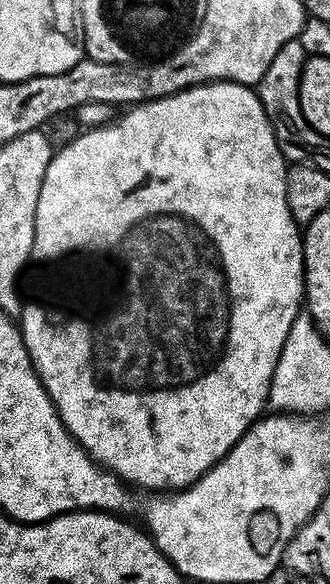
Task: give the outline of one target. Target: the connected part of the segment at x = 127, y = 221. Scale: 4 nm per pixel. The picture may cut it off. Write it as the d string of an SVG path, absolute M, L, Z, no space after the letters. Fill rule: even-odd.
M203 83L203 84L202 84L202 85L198 85L198 86L197 86L197 87L191 87L191 88L190 88L190 89L186 89L186 90L185 90L185 91L179 91L179 92L178 92L178 93L174 93L174 94L173 94L173 95L171 95L171 96L170 96L170 97L162 97L162 98L161 98L161 99L155 99L155 100L154 100L154 101L150 101L150 102L149 102L149 103L137 103L137 104L136 104L136 106L135 106L135 107L130 107L130 108L127 108L127 110L125 110L125 111L124 111L124 112L123 112L123 114L121 114L121 115L124 115L124 116L122 116L122 117L121 117L121 119L120 119L120 116L119 116L119 117L116 117L116 118L113 118L113 120L112 120L112 122L111 122L111 123L108 123L108 124L106 124L106 126L104 126L104 127L93 127L93 128L91 128L91 129L88 129L88 130L85 130L85 131L84 131L84 132L83 132L83 133L80 133L80 134L84 134L84 135L80 135L80 136L78 136L78 137L77 137L77 139L76 139L76 140L74 140L74 141L73 141L73 143L68 143L68 144L66 144L66 145L65 145L65 147L64 147L64 148L62 148L62 149L61 149L61 151L60 151L60 148L59 148L59 150L57 150L57 151L56 151L56 152L55 152L55 154L53 154L53 156L52 156L52 160L51 160L51 161L50 161L50 165L49 165L49 166L48 166L48 168L47 168L47 169L46 169L46 177L42 177L42 193L38 193L38 209L37 209L37 210L36 210L36 220L35 220L35 221L34 221L34 229L35 229L35 230L36 230L36 232L35 232L35 233L34 233L34 245L33 245L33 246L32 246L32 257L31 257L31 262L32 262L32 263L33 263L33 264L34 264L34 267L35 267L35 263L36 263L36 288L34 288L34 289L33 289L33 291L32 291L32 300L30 300L30 301L29 301L29 303L28 303L28 300L27 300L27 302L25 302L25 303L24 303L24 304L23 304L23 307L22 307L22 320L23 320L23 319L24 319L24 323L23 323L23 322L22 322L22 334L23 334L23 337L24 337L24 344L25 344L25 345L26 345L26 349L27 349L27 350L28 350L28 355L29 355L29 356L30 356L30 358L31 358L31 359L32 359L32 367L33 367L33 368L34 368L34 370L36 370L36 376L37 376L37 377L38 377L38 378L39 378L39 379L40 379L40 380L41 380L41 381L42 381L42 385L43 385L43 386L44 386L44 388L45 388L45 389L46 389L46 393L47 393L47 394L48 394L48 396L49 396L49 397L50 397L50 401L51 401L51 402L52 402L52 403L53 403L53 405L54 405L54 406L56 406L56 412L58 412L58 414L60 414L60 420L61 420L61 421L62 421L62 422L64 422L64 427L65 427L65 428L66 428L66 430L67 430L67 431L69 431L69 432L70 432L70 433L71 433L71 435L72 435L72 436L73 436L73 437L75 437L75 439L76 439L76 442L77 442L77 443L79 443L79 444L80 444L80 447L81 447L81 448L82 448L82 450L84 450L84 451L86 451L86 452L87 452L87 453L88 453L88 456L89 456L89 457L90 457L90 458L92 458L92 460L94 460L94 462L95 462L95 463L98 463L98 464L100 464L100 466L101 466L101 467L103 467L103 468L104 468L104 470L106 470L106 471L111 471L111 472L112 472L112 474L114 474L114 475L116 475L116 476L118 476L118 477L119 477L119 479L122 479L122 480L124 480L124 482L125 482L125 483L127 483L127 484L129 484L129 485L131 485L131 486L132 486L132 487L133 487L133 488L136 488L136 489L141 489L141 488L140 488L140 487L145 487L145 489L146 489L146 490L145 490L145 492L148 492L148 493L171 493L171 492L173 492L173 491L179 491L179 490L181 490L181 489L183 489L183 488L185 488L185 487L191 487L191 485L192 485L192 482L193 482L193 481L194 481L194 480L195 480L195 479L201 479L201 477L203 477L203 475L205 475L205 473L206 473L206 472L207 472L207 471L208 471L208 470L210 470L210 469L211 469L211 467L212 467L212 466L213 466L213 465L215 465L215 464L216 464L216 463L218 463L218 462L220 462L220 460L222 460L222 459L224 459L224 458L225 458L225 457L226 457L226 453L227 453L227 452L228 452L228 450L230 450L230 448L231 448L231 447L233 447L233 445L235 445L235 444L236 444L236 443L237 443L237 442L238 442L238 440L239 440L239 439L240 439L240 438L242 438L242 437L243 437L243 436L244 436L244 435L245 435L245 434L246 434L246 432L247 432L247 431L248 431L248 428L249 428L249 427L251 427L251 426L252 426L252 424L253 424L253 423L255 423L255 422L256 422L256 420L257 420L257 419L259 419L259 418L261 418L261 415L262 415L262 412L263 412L263 411L260 411L260 410L262 410L262 409L263 409L263 410L265 410L265 407L266 407L266 404L267 404L267 401L268 401L268 390L269 390L269 389L270 389L270 381L271 381L271 380L272 380L272 378L273 378L273 377L274 377L274 369L275 369L275 368L276 368L276 366L277 366L277 365L278 365L278 357L279 357L279 356L280 356L280 354L281 354L281 353L282 353L282 345L286 345L286 337L287 337L287 336L288 336L288 334L289 334L289 333L290 333L290 325L294 325L294 321L295 321L295 320L296 320L296 317L297 317L297 315L299 315L299 314L301 314L301 311L302 311L302 304L303 304L303 303L304 303L304 302L305 302L305 298L304 298L304 244L303 244L303 242L302 242L302 231L301 231L301 228L300 228L300 227L299 227L299 226L298 226L298 224L296 224L296 222L295 222L295 221L294 221L294 217L293 217L293 216L292 216L292 214L291 214L291 213L290 213L290 205L286 205L286 177L287 177L287 176L288 176L288 169L289 169L289 164L288 164L288 163L287 163L287 162L286 162L286 160L285 160L285 158L284 158L284 155L283 155L283 153L282 153L282 152L281 152L281 151L280 151L280 146L279 146L279 145L278 145L278 141L277 141L277 140L276 140L276 135L275 135L275 133L274 133L274 132L272 132L272 126L271 126L271 125L270 125L270 121L269 121L269 120L268 120L268 118L267 118L267 117L266 117L266 109L262 109L262 101L261 101L261 100L260 100L260 99L259 99L259 97L258 97L258 96L257 96L257 95L256 95L256 93L255 93L255 90L253 90L253 88L251 88L251 87L243 87L243 86L242 86L242 84L240 84L240 83Z

